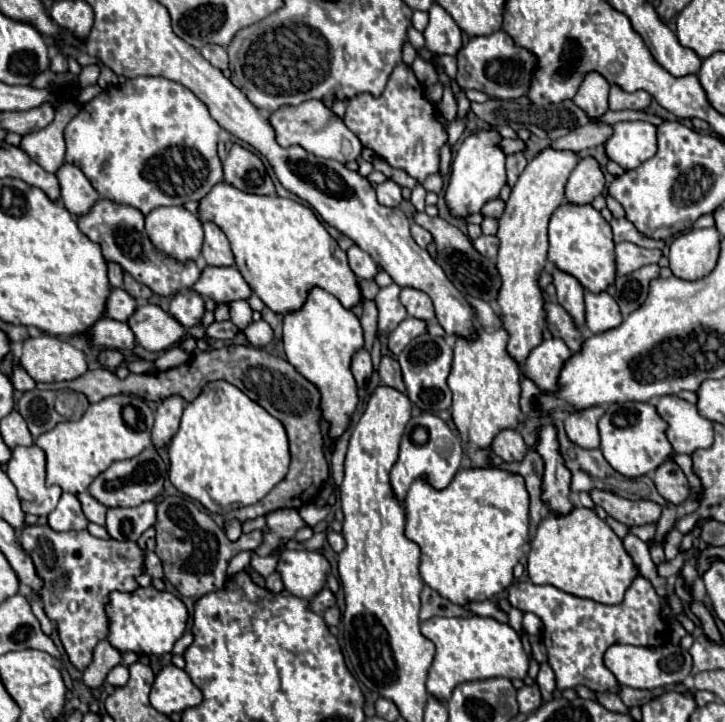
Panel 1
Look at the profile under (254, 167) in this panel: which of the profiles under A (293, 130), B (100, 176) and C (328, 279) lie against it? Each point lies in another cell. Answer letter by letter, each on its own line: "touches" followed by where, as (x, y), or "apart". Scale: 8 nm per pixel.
A: apart
B: touches (222, 172)
C: touches (247, 192)

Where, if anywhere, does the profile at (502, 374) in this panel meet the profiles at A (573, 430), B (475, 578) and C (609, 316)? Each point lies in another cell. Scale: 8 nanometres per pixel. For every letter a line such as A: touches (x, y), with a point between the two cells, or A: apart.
A: apart
B: touches (477, 468)
C: apart

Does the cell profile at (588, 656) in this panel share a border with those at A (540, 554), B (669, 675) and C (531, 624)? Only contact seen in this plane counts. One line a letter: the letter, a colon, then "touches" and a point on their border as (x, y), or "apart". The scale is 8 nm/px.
A: touches (583, 597)
B: touches (625, 644)
C: touches (539, 618)

